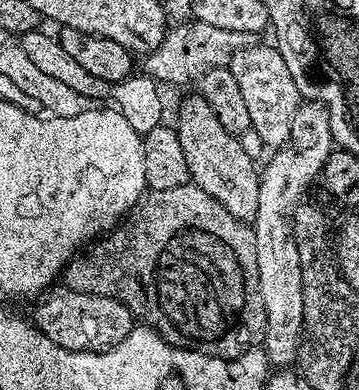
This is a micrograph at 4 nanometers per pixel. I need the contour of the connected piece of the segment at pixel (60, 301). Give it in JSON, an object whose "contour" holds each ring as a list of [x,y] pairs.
{"contour":[[[64,286],[57,287],[46,291],[36,301],[37,309],[31,315],[31,320],[40,332],[60,348],[66,348],[69,352],[106,352],[132,334],[135,317],[128,306],[114,296],[83,294]]]}

